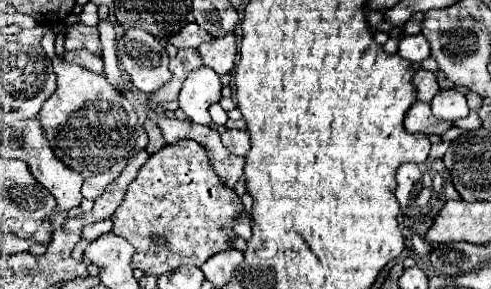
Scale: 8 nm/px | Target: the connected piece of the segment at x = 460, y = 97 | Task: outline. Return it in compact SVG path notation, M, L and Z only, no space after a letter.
M443 90L443 92L439 92L433 98L433 102L431 102L431 110L433 110L435 118L447 120L447 122L465 118L469 114L469 106L467 106L465 94L457 92L457 90Z

